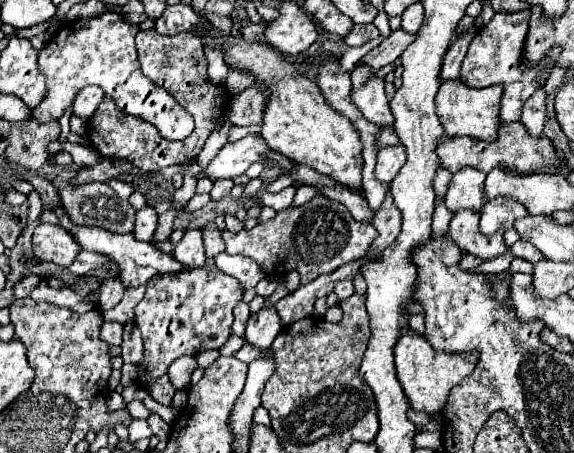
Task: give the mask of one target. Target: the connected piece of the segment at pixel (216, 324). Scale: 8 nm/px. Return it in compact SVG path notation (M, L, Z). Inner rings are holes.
M204 265L204 267L194 267L194 269L184 269L180 273L166 273L152 277L146 283L146 295L136 307L136 319L134 323L142 331L144 339L144 359L138 363L138 383L144 387L158 403L170 405L176 389L170 385L166 369L170 367L172 361L184 355L198 355L208 349L220 349L228 337L230 337L230 325L232 325L232 309L242 301L242 287L240 283L222 273L216 265Z

